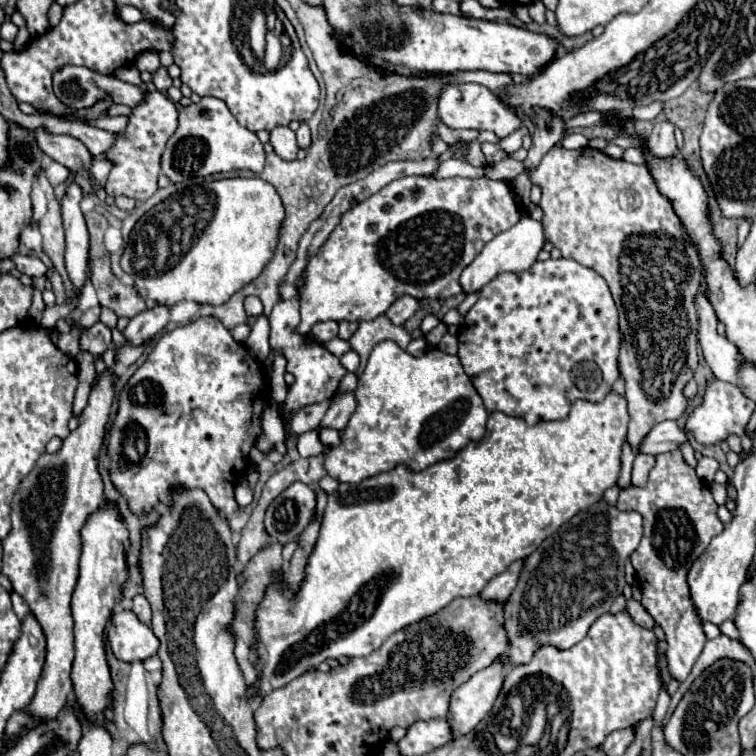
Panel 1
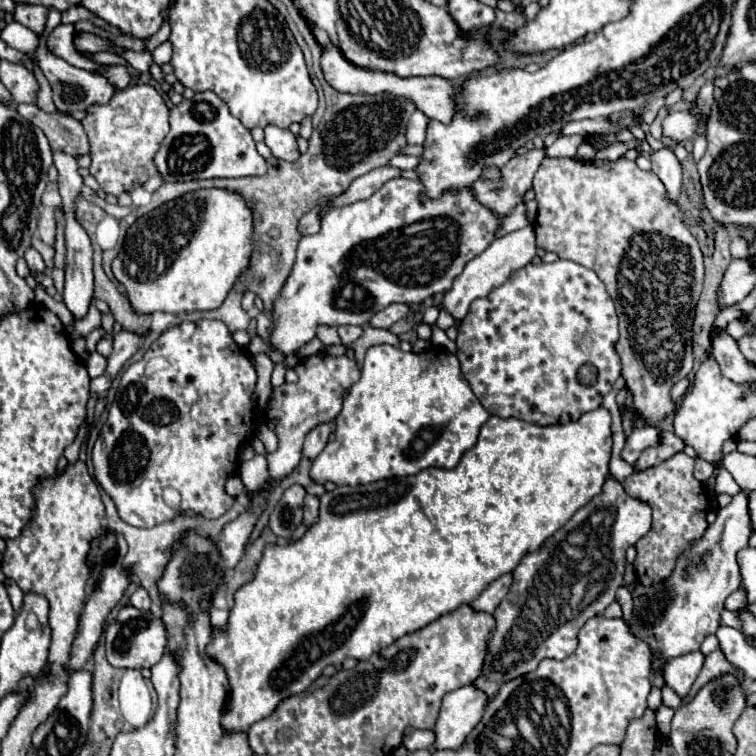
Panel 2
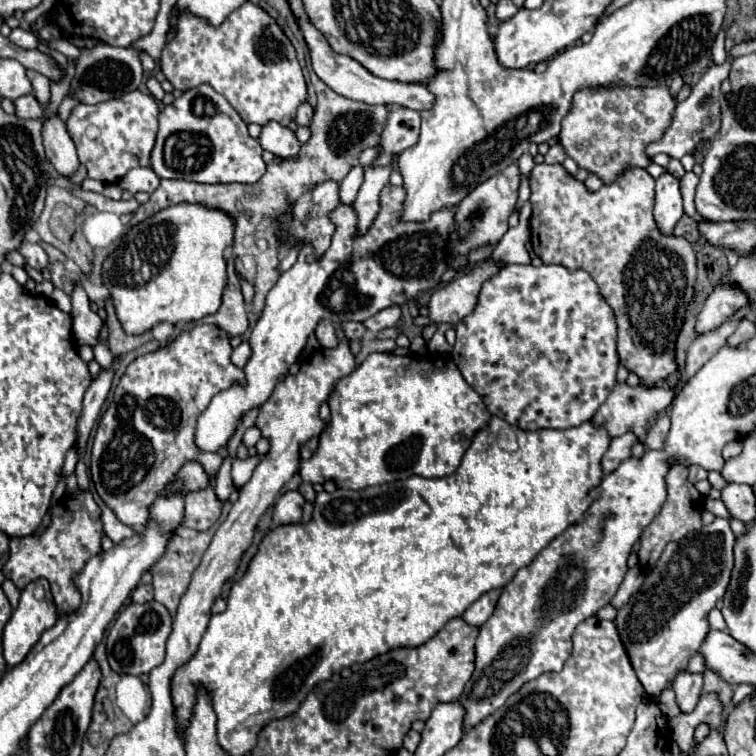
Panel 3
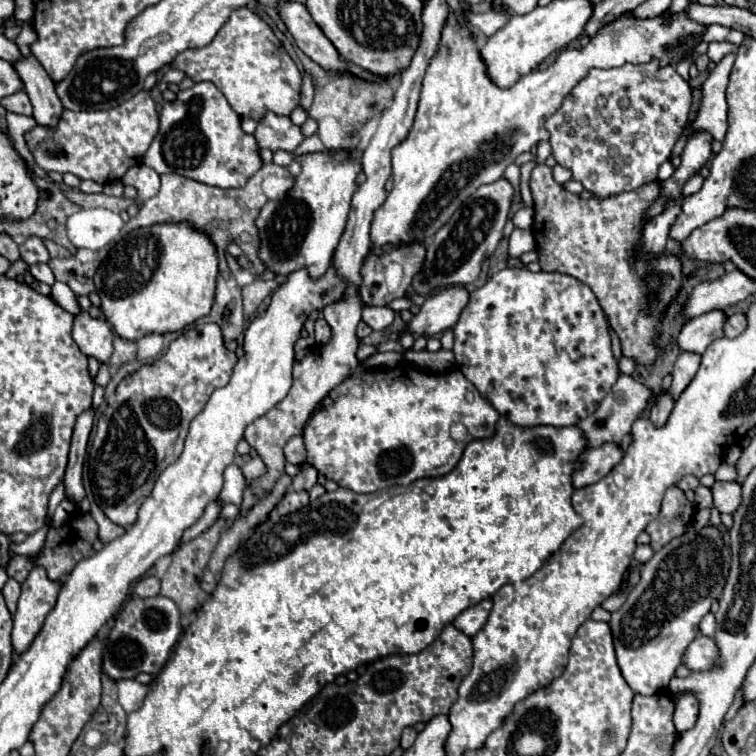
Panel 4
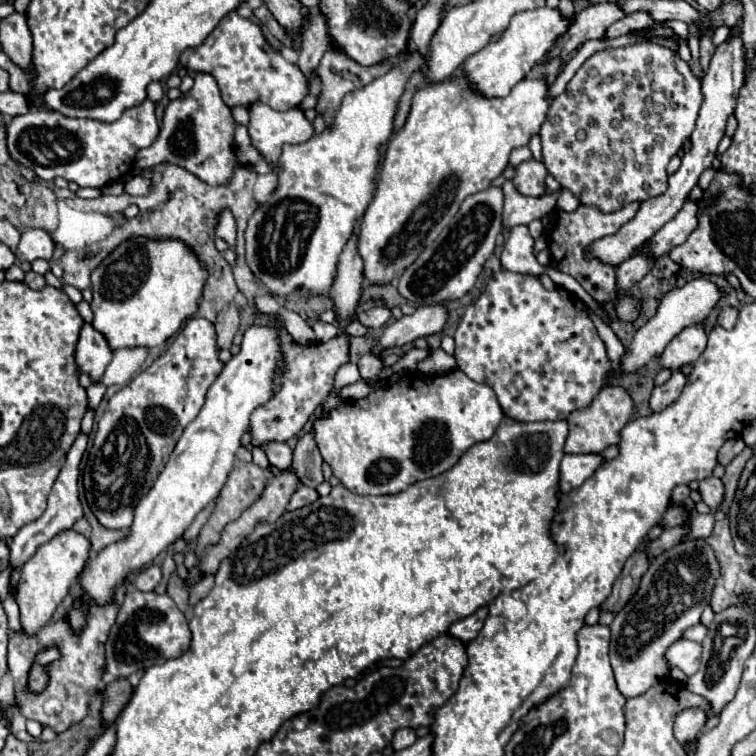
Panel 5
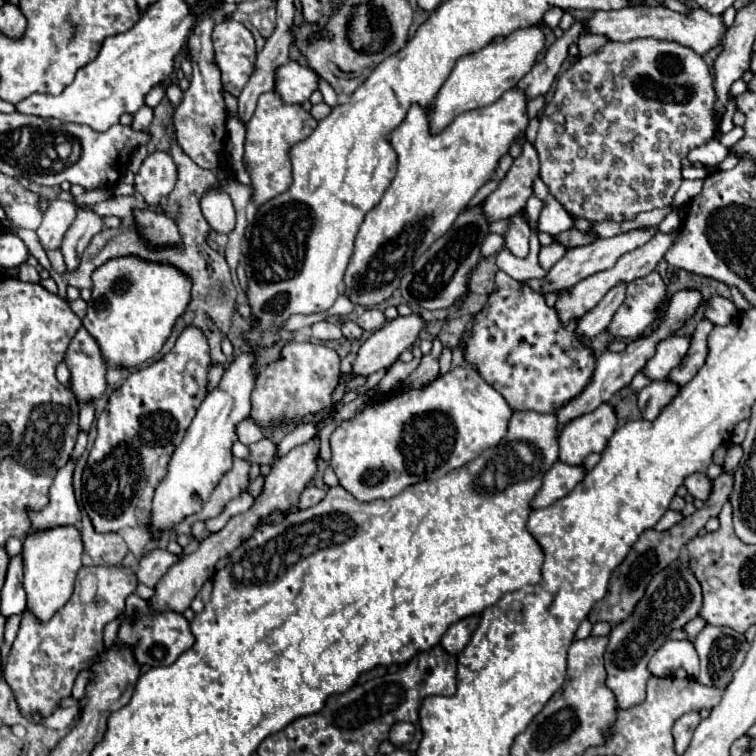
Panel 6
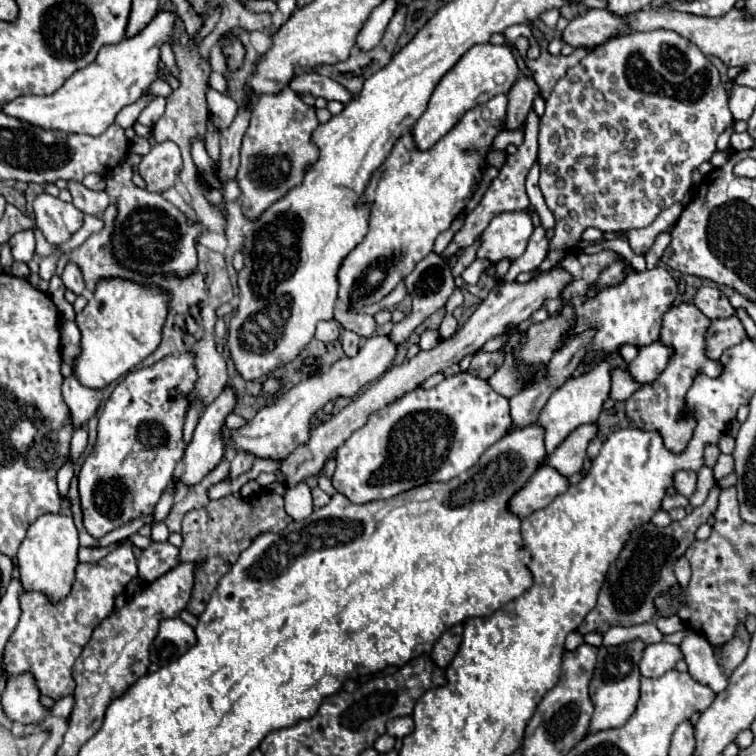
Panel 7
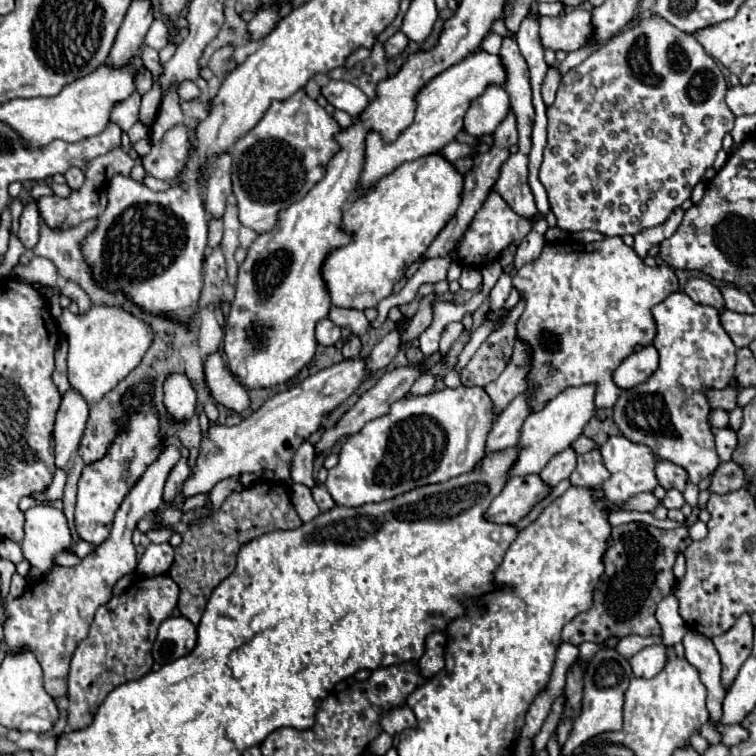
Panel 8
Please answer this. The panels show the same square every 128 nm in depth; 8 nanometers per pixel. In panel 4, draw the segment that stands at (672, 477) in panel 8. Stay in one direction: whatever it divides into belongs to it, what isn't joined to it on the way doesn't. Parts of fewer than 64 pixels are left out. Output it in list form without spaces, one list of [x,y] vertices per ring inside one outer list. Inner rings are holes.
[[[714,482],[710,490],[714,496],[714,506],[720,512],[734,514],[734,510],[740,504],[740,484],[736,484],[736,482]]]

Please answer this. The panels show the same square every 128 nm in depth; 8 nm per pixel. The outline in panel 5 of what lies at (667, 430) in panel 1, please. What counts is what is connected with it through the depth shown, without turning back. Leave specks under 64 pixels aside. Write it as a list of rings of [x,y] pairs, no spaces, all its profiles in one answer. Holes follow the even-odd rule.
[[[566,454],[560,462],[558,494],[568,494],[578,488],[586,478],[590,478],[602,464],[598,454]]]

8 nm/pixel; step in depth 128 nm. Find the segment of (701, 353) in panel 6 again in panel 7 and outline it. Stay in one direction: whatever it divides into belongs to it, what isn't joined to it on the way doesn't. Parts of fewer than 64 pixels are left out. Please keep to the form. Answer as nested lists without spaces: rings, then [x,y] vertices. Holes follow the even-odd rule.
[[[730,316],[728,320],[712,320],[712,326],[706,332],[706,352],[712,360],[718,360],[726,348],[740,344],[746,338],[746,330],[738,316]]]

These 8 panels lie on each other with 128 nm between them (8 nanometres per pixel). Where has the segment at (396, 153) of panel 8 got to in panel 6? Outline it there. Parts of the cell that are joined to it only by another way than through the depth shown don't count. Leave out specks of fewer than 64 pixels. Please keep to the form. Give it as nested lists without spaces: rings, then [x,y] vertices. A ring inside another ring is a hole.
[[[528,26],[514,30],[502,42],[492,42],[486,48],[462,56],[444,86],[440,88],[438,96],[430,106],[430,134],[442,132],[458,114],[488,106],[496,102],[504,92],[516,88],[518,80],[530,72],[536,62],[536,56],[544,48],[544,34],[538,26]]]

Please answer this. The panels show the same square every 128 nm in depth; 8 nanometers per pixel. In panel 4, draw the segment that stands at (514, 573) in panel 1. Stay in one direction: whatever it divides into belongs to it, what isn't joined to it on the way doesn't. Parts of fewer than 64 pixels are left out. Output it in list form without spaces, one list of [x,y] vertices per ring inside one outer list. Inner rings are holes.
[[[490,598],[488,600],[482,600],[480,604],[464,610],[452,624],[456,628],[460,628],[460,632],[464,632],[466,636],[472,638],[486,624],[488,614],[490,614],[490,608],[492,608],[492,600]]]

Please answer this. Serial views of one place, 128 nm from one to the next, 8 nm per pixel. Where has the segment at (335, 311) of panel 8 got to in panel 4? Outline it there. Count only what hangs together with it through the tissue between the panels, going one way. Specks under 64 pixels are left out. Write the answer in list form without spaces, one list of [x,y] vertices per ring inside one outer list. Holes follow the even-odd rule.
[[[364,306],[362,310],[362,320],[372,328],[372,330],[384,330],[386,326],[392,324],[394,312],[388,306]]]

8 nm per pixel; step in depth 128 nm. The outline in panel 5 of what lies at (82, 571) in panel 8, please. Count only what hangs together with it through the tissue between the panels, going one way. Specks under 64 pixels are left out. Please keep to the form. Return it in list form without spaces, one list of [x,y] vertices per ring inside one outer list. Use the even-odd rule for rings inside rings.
[[[110,600],[104,606],[98,606],[94,602],[90,602],[86,606],[86,624],[84,628],[78,632],[74,632],[68,624],[68,618],[54,618],[50,620],[44,628],[40,628],[36,634],[26,634],[26,632],[16,632],[10,636],[10,644],[8,644],[8,668],[12,672],[14,678],[14,686],[16,686],[16,702],[14,708],[24,716],[24,718],[32,718],[38,720],[42,726],[50,726],[54,732],[62,732],[66,728],[72,726],[72,722],[80,722],[86,712],[88,712],[88,702],[90,696],[98,692],[98,682],[102,678],[102,668],[104,668],[104,642],[110,634],[110,628],[118,616],[118,604],[114,600]],[[44,648],[58,648],[60,658],[54,660],[52,664],[48,664],[48,686],[42,692],[32,692],[28,688],[28,680],[24,680],[24,672],[30,672],[36,654]],[[48,700],[58,700],[60,710],[58,712],[46,712],[46,702]]]

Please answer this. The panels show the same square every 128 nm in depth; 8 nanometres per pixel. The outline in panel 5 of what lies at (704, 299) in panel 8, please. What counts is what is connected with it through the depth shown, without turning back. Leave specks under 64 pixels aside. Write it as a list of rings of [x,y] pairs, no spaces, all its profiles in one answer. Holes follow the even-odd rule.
[[[726,306],[718,312],[718,324],[726,330],[730,330],[736,324],[736,318],[738,318],[738,310],[732,308],[732,306]]]

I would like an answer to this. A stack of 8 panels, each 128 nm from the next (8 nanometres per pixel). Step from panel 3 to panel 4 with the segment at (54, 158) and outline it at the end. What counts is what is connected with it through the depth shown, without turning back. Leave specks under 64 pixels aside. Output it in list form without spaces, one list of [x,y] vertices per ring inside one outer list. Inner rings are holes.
[[[24,24],[20,28],[20,34],[16,36],[14,44],[20,48],[22,58],[14,62],[14,68],[24,82],[24,90],[32,100],[34,106],[34,120],[44,126],[56,126],[60,114],[62,114],[62,104],[54,92],[54,82],[52,78],[44,72],[42,64],[32,56],[30,44],[36,40],[36,32],[32,26]]]

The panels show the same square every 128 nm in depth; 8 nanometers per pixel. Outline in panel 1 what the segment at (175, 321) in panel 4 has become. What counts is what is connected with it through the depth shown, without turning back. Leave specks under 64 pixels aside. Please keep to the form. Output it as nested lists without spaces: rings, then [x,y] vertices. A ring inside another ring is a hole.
[[[224,178],[188,186],[148,210],[132,228],[120,266],[134,278],[142,298],[154,304],[174,306],[182,300],[198,304],[224,304],[234,292],[252,282],[274,254],[278,232],[284,220],[284,206],[272,184],[260,178]]]

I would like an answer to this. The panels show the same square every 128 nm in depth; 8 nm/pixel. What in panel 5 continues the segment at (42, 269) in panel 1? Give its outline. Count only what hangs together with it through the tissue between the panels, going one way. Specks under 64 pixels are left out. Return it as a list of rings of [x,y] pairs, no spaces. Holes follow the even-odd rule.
[[[36,228],[36,230],[22,234],[22,240],[16,248],[16,258],[28,260],[28,262],[34,262],[36,258],[50,260],[52,252],[54,252],[54,240],[52,240],[50,232]]]

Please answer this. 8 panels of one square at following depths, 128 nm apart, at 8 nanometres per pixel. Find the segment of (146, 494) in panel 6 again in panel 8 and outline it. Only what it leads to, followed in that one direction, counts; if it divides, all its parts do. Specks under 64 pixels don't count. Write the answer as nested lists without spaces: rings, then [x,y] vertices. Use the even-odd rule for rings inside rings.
[[[150,404],[140,406],[138,412],[134,412],[128,420],[124,420],[122,426],[124,430],[116,438],[116,442],[110,446],[108,454],[98,462],[88,464],[78,482],[78,504],[76,504],[74,524],[76,524],[78,536],[92,546],[100,546],[110,536],[112,520],[120,502],[124,500],[128,490],[138,482],[144,470],[162,452],[162,440],[158,436],[160,432],[158,416]]]

